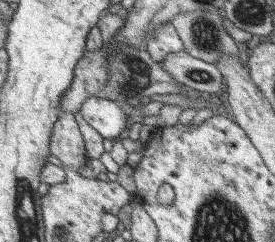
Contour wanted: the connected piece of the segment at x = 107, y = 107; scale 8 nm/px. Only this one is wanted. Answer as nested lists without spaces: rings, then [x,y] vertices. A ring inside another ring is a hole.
[[[90,97],[82,105],[80,114],[84,115],[84,119],[99,131],[105,138],[109,140],[117,140],[126,136],[129,129],[128,117],[124,113],[124,109],[120,107],[120,103],[114,101]]]

